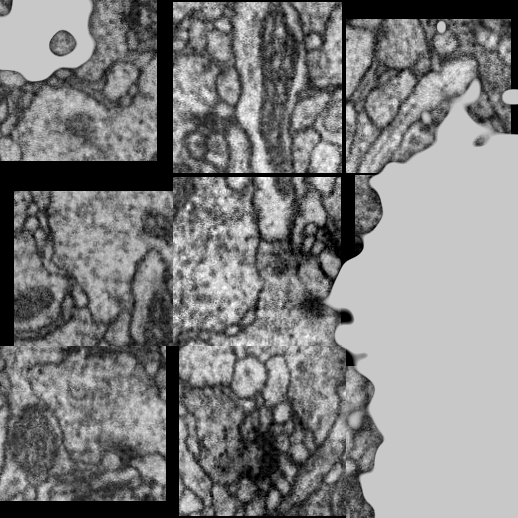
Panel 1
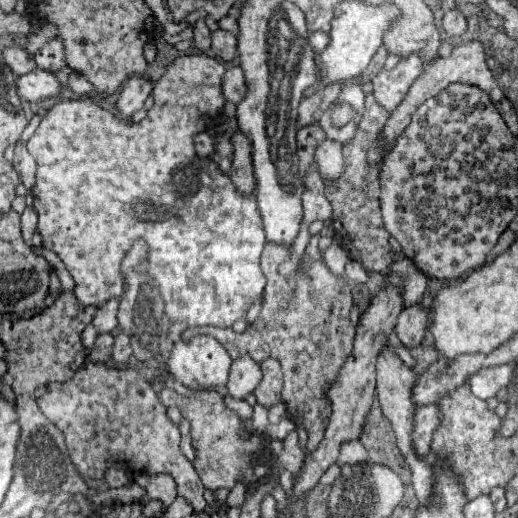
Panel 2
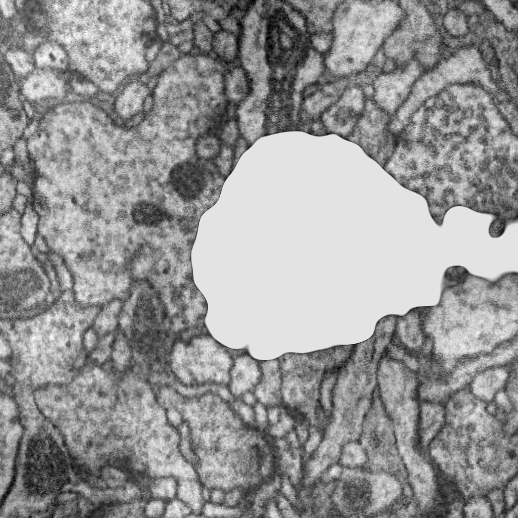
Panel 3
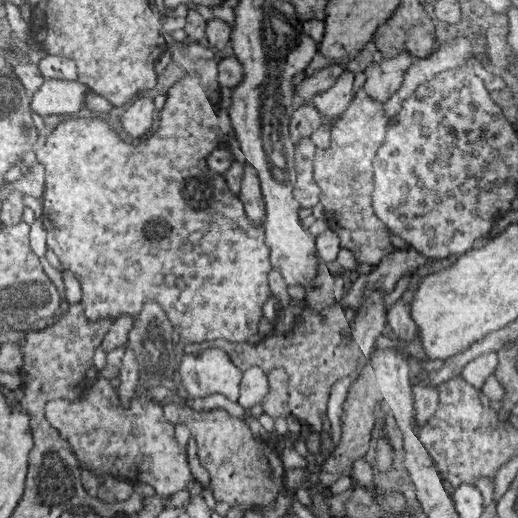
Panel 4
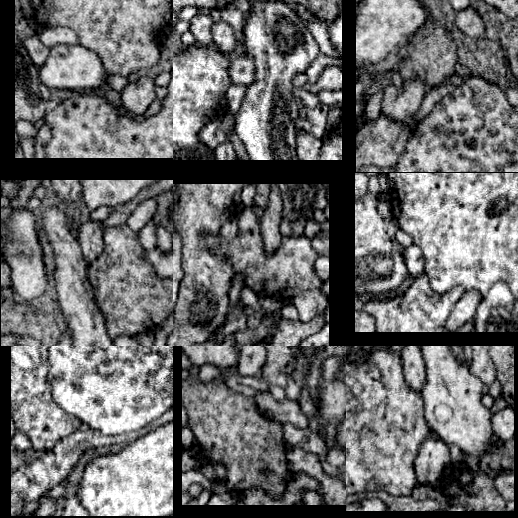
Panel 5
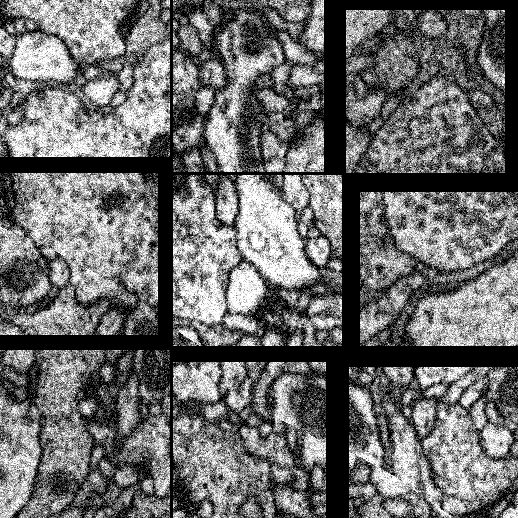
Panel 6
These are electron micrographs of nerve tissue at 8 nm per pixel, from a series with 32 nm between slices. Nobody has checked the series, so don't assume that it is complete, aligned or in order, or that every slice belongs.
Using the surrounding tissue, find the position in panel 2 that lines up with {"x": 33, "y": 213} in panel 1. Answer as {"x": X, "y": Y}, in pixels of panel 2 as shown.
{"x": 19, "y": 195}

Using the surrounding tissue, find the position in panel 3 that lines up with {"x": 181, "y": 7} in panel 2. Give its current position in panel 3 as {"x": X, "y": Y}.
{"x": 181, "y": 7}

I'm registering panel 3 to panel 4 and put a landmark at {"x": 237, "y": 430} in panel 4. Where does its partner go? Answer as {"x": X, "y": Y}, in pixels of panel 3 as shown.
{"x": 228, "y": 417}

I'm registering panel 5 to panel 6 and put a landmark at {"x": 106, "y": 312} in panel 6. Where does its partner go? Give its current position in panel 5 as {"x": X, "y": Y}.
{"x": 460, "y": 300}

